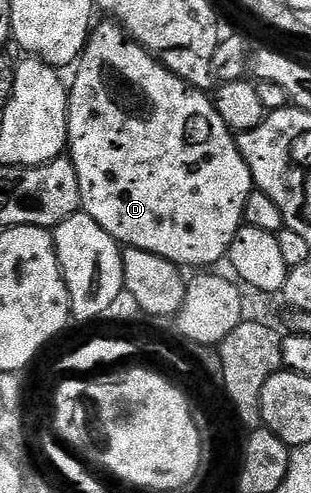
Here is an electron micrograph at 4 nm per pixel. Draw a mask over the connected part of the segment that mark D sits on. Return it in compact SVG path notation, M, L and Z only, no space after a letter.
M105 22L109 24L98 23L96 27L90 31L89 40L85 44L85 49L81 51L81 59L77 61L75 65L75 71L77 73L73 76L73 84L71 80L71 87L69 88L69 146L67 149L68 159L73 161L75 166L75 174L79 174L79 194L81 195L81 208L91 218L95 218L95 222L99 222L99 226L103 226L103 230L107 230L107 234L111 234L111 238L115 238L117 243L124 246L125 248L138 248L139 250L150 252L153 255L158 255L159 258L170 260L171 263L178 266L184 266L186 268L197 268L193 270L205 270L208 264L217 264L226 259L229 254L229 247L231 242L235 238L235 234L239 229L243 227L243 221L245 219L245 207L247 206L247 198L255 191L255 185L253 182L253 175L251 170L247 166L247 162L243 158L243 154L239 154L237 149L237 141L234 133L229 131L228 126L223 122L223 118L219 118L217 113L216 103L206 93L202 92L200 88L192 88L186 80L180 80L174 72L164 68L157 59L150 54L144 46L135 43L130 40L125 34L125 29L116 22Z

